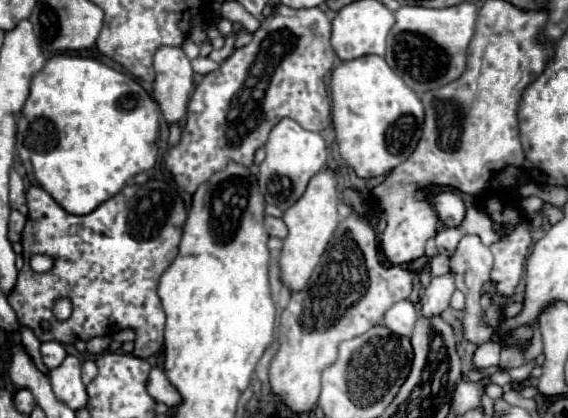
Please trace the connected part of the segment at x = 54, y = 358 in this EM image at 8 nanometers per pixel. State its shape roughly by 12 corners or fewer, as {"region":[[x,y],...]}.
{"region":[[58,341],[42,343],[42,363],[48,369],[58,367],[66,357]]}

